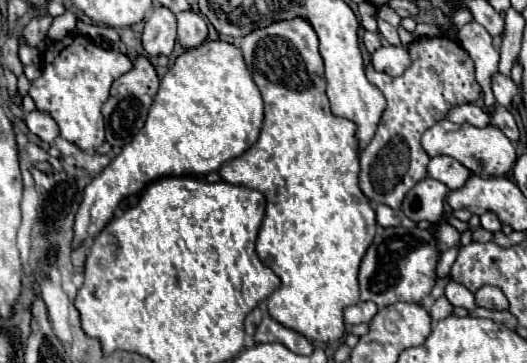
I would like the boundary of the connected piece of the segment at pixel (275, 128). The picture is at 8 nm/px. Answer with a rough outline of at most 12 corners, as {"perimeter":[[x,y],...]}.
{"perimeter":[[303,18],[239,46],[263,96],[225,182],[267,198],[271,318],[345,334],[377,232]]}

